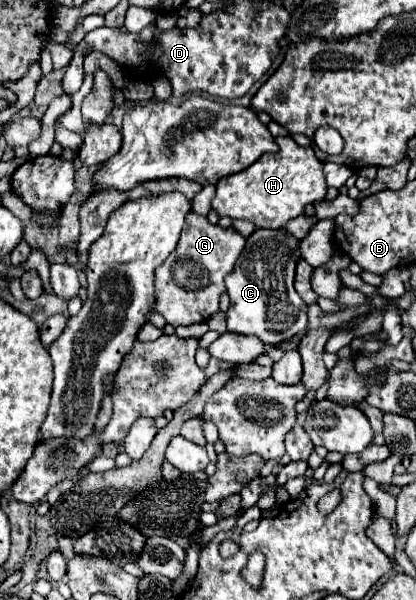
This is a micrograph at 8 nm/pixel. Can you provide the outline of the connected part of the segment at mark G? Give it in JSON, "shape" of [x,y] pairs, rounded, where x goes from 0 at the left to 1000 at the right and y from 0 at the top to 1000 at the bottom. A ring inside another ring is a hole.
{"shape":[[[457,352],[438,382],[438,395],[404,432],[375,448],[375,518],[394,525],[413,545],[452,545],[500,535],[524,518],[529,492],[543,485],[538,462],[558,452],[582,412],[587,395],[563,382],[510,375],[495,362]]]}

